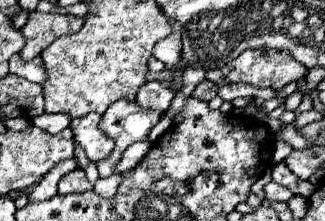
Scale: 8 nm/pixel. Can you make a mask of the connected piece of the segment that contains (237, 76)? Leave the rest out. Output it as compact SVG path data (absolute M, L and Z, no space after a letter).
M249 49L243 51L237 59L229 61L227 65L223 65L223 69L207 69L205 77L213 83L217 83L219 87L227 85L227 83L251 83L255 87L269 87L269 89L281 89L291 81L299 81L305 75L305 67L301 67L287 51L277 51L277 49Z

